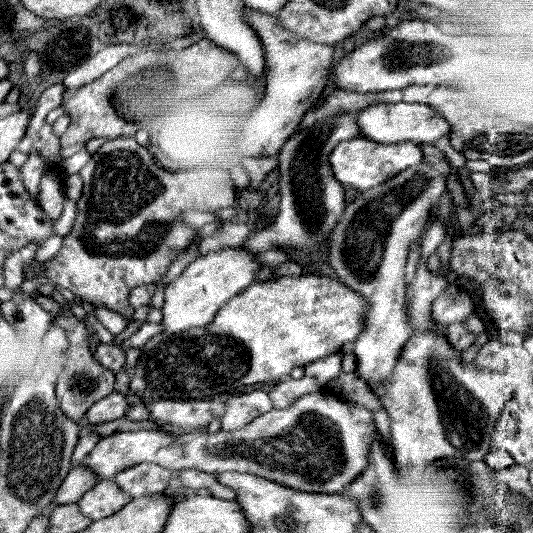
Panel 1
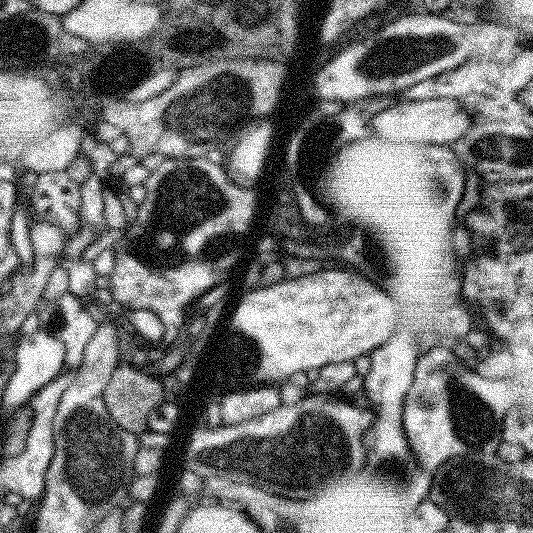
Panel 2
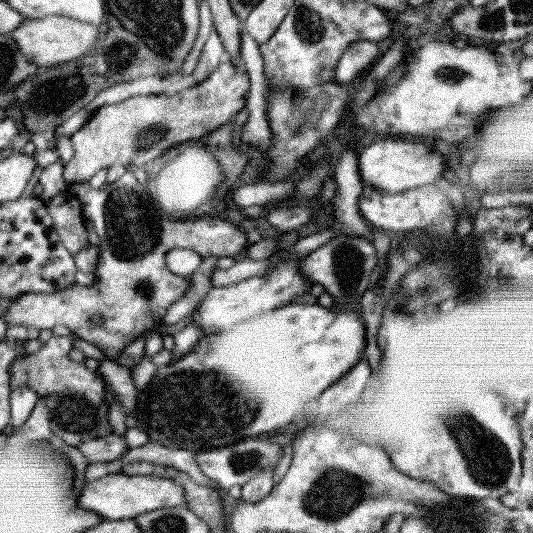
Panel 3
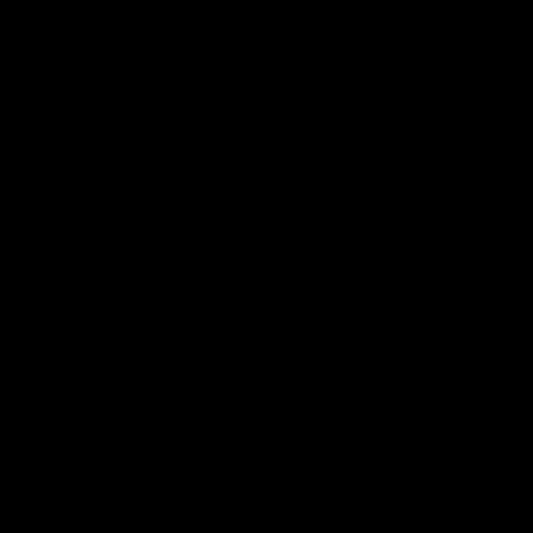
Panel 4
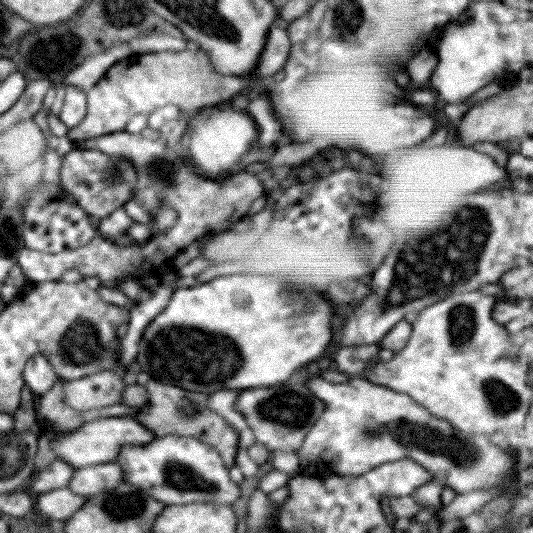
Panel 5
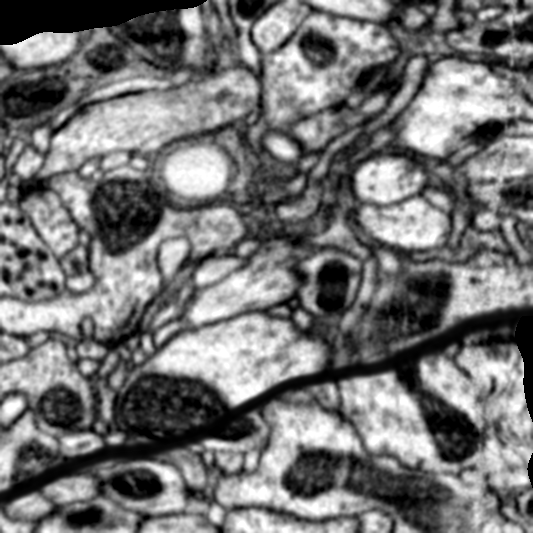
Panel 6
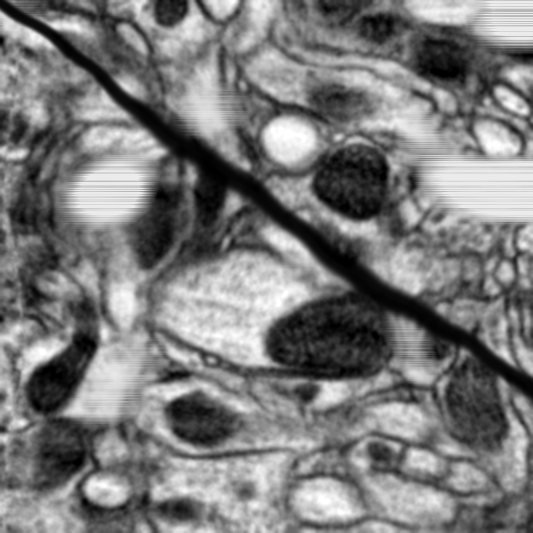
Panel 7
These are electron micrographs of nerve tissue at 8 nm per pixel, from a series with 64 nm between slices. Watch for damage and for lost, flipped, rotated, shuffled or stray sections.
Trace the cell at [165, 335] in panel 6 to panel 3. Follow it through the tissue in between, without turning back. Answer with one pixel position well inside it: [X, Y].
[186, 341]

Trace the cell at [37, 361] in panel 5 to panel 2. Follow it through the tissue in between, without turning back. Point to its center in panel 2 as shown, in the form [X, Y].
[63, 317]

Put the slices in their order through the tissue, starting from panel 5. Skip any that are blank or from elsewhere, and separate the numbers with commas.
5, 6, 3, 7, 1, 2

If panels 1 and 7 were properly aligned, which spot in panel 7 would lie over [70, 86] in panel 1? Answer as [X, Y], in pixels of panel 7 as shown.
[427, 92]

